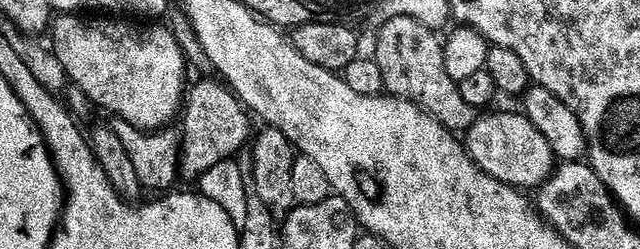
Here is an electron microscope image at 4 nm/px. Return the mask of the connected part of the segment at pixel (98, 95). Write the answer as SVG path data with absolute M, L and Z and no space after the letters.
M153 25L150 31L141 31L138 35L104 35L101 31L87 31L78 39L70 41L63 61L68 65L70 80L86 94L88 102L101 107L112 104L126 109L130 122L147 121L148 128L160 128L170 124L176 117L177 108L183 105L185 97L185 51L181 43L168 31L165 25Z

